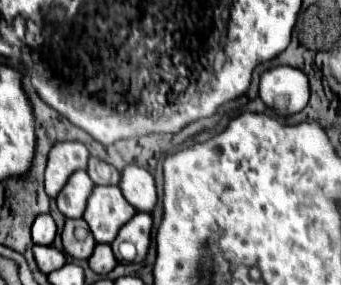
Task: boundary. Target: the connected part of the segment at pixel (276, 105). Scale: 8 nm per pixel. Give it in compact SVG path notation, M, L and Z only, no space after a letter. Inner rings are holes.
M292 66L270 68L260 76L260 98L278 114L296 114L310 98L308 76Z

